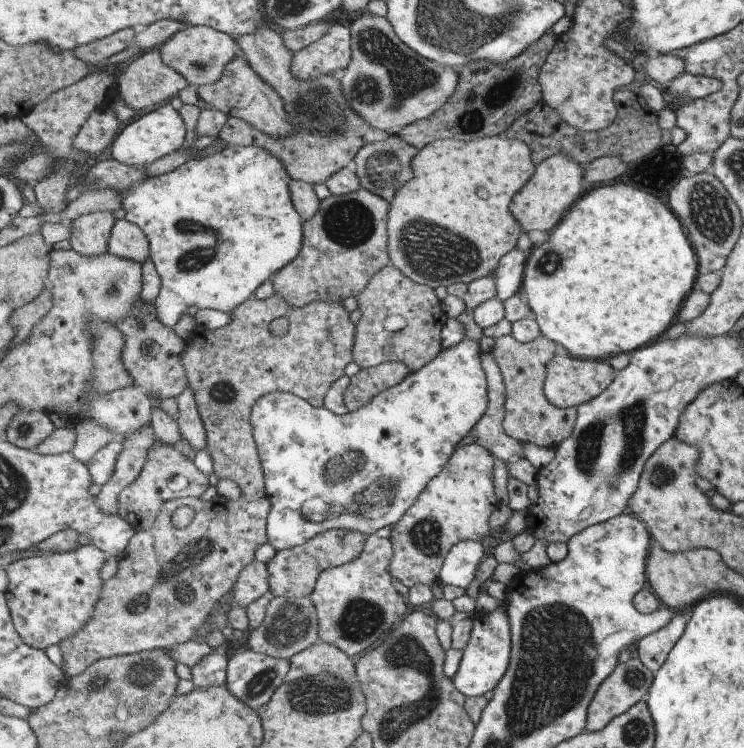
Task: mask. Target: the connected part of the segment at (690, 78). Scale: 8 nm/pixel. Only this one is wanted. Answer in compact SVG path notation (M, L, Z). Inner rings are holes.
M683 72L683 74L675 77L668 85L670 94L689 97L691 100L695 100L719 90L721 81L705 75L692 75L691 73Z

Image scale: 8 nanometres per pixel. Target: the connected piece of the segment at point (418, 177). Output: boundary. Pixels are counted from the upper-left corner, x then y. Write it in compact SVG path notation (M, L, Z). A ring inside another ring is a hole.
M497 135L474 141L449 136L419 149L412 160L412 179L400 186L389 203L388 249L391 264L415 282L434 289L457 283L470 285L493 275L502 258L515 250L521 236L522 225L515 216L511 216L509 206L537 171L531 154L531 148L525 142Z

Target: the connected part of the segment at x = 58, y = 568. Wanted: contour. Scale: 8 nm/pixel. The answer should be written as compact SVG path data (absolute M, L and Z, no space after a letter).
M81 545L70 553L44 553L13 561L5 567L10 578L6 593L15 628L23 640L46 651L77 635L95 616L104 589L101 568L108 554L97 545Z

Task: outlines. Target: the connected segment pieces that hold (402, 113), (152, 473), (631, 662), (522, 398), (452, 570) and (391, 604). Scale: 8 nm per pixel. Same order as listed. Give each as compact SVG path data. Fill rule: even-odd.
M357 14L349 22L353 33L352 61L339 76L348 106L373 128L397 134L411 123L429 118L457 88L453 67L429 60L415 52L396 34L387 17Z
M156 440L155 446L150 450L150 455L147 457L142 474L133 484L124 488L118 498L118 514L130 521L139 531L151 529L151 523L158 519L165 504L173 499L199 498L209 488L207 475L195 464L194 460L185 458L174 447L176 446Z
M630 657L625 662L619 662L609 679L599 687L594 699L591 701L588 715L587 731L602 731L614 716L621 715L633 707L638 700L645 699L653 682L654 673L650 671L638 658Z
M513 335L494 339L491 352L502 369L506 381L506 420L504 428L507 434L523 443L535 443L542 447L557 449L573 434L578 422L578 407L562 409L546 397L546 374L550 360L554 358L557 344L545 335L533 342L519 342Z
M473 539L458 542L447 555L440 579L446 585L467 588L477 574L477 568L485 556L485 550L485 542Z
M368 535L361 555L319 575L310 597L318 609L321 640L338 646L356 660L378 647L397 622L410 614L410 590L392 576L390 566L393 558L394 544L390 538Z

